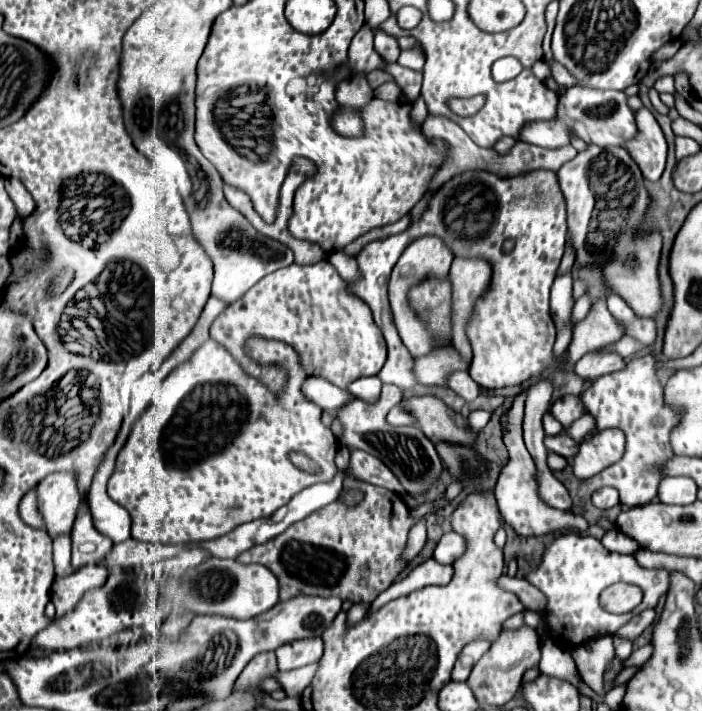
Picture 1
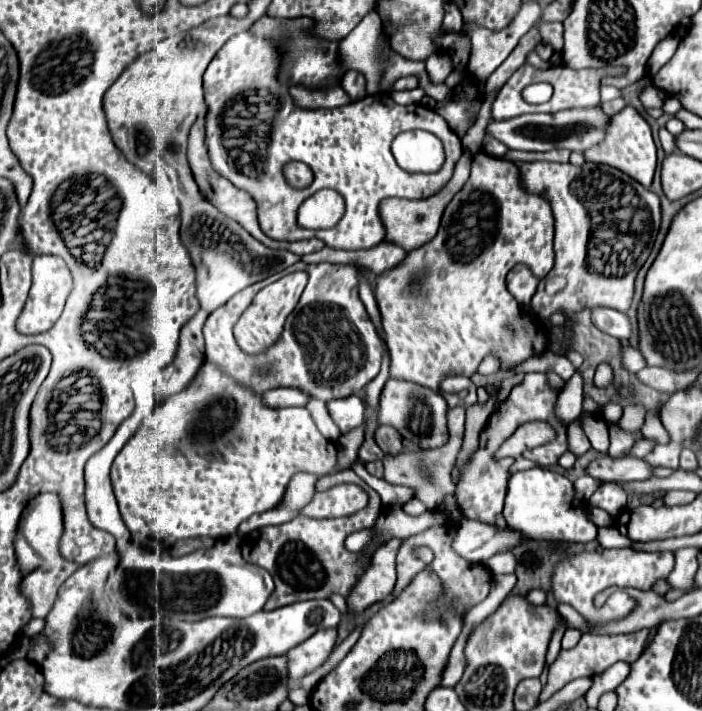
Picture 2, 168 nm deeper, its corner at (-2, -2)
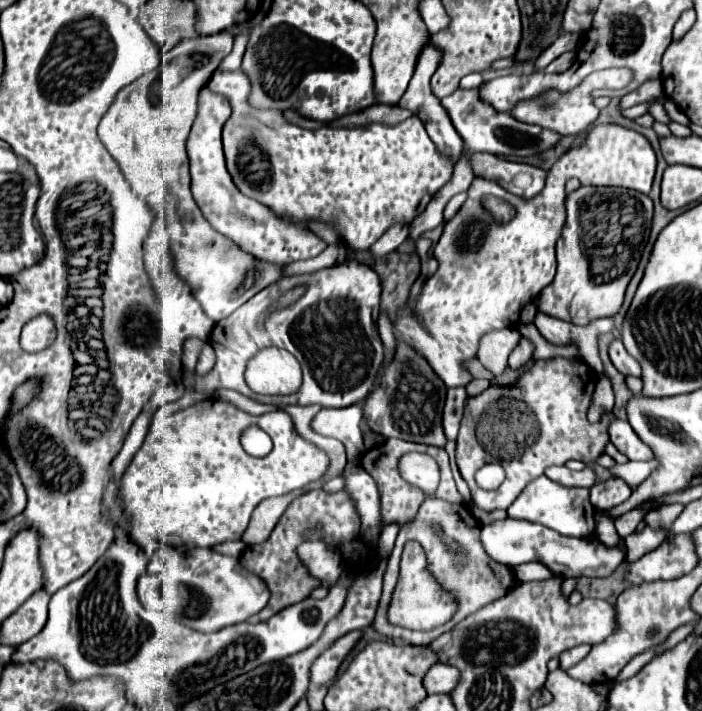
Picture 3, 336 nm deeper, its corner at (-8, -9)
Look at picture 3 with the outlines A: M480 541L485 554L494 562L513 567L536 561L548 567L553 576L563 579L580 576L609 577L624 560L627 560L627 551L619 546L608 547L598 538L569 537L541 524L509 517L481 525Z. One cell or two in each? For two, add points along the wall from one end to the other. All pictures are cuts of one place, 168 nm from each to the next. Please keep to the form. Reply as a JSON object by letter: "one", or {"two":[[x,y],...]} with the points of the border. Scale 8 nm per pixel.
{"A":"one"}

